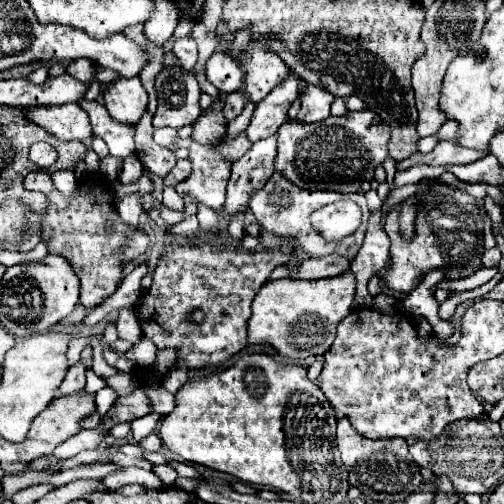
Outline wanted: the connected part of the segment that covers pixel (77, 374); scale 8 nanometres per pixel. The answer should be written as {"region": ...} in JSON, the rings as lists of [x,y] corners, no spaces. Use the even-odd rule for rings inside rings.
{"region":[[[82,360],[76,362],[76,364],[68,370],[68,374],[66,374],[66,378],[64,378],[58,394],[60,394],[60,396],[66,396],[66,394],[72,394],[72,392],[76,392],[76,390],[82,390],[82,388],[86,386],[86,370],[88,370],[88,368],[82,364]]]}

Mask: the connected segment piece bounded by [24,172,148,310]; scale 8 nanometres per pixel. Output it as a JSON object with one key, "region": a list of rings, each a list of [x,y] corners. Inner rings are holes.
{"region":[[[32,172],[24,178],[24,182],[26,190],[38,190],[48,196],[50,206],[42,222],[42,238],[48,240],[48,248],[52,254],[62,254],[72,262],[80,278],[80,304],[88,310],[96,310],[120,286],[122,266],[146,252],[148,236],[140,226],[130,228],[120,220],[120,216],[116,216],[114,200],[108,196],[108,186],[98,176],[82,182],[78,188],[80,196],[72,202],[60,196],[60,192],[52,184],[50,174]],[[108,224],[112,224],[112,228],[108,228]],[[124,244],[126,248],[118,256],[116,250]]]}

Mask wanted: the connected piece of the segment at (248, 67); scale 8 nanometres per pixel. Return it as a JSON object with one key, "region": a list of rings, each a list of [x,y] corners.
{"region":[[[216,36],[216,40],[240,64],[244,74],[244,86],[240,88],[240,94],[250,102],[260,102],[276,84],[288,76],[290,68],[274,50],[270,50],[272,36],[252,38],[240,52],[234,50],[232,40],[224,40],[222,36]]]}

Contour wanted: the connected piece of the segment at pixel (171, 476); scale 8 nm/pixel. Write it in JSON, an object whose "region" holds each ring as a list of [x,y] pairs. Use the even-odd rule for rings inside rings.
{"region":[[[162,464],[162,466],[154,466],[152,468],[152,472],[164,482],[164,484],[168,484],[168,486],[172,486],[174,484],[174,480],[178,478],[178,474],[176,474],[176,470],[172,468],[172,466],[168,466],[168,464]]]}

